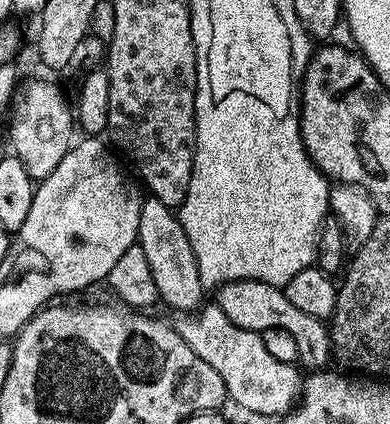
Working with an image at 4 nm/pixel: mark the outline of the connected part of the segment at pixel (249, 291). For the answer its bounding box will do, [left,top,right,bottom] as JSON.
[215,280,331,370]

